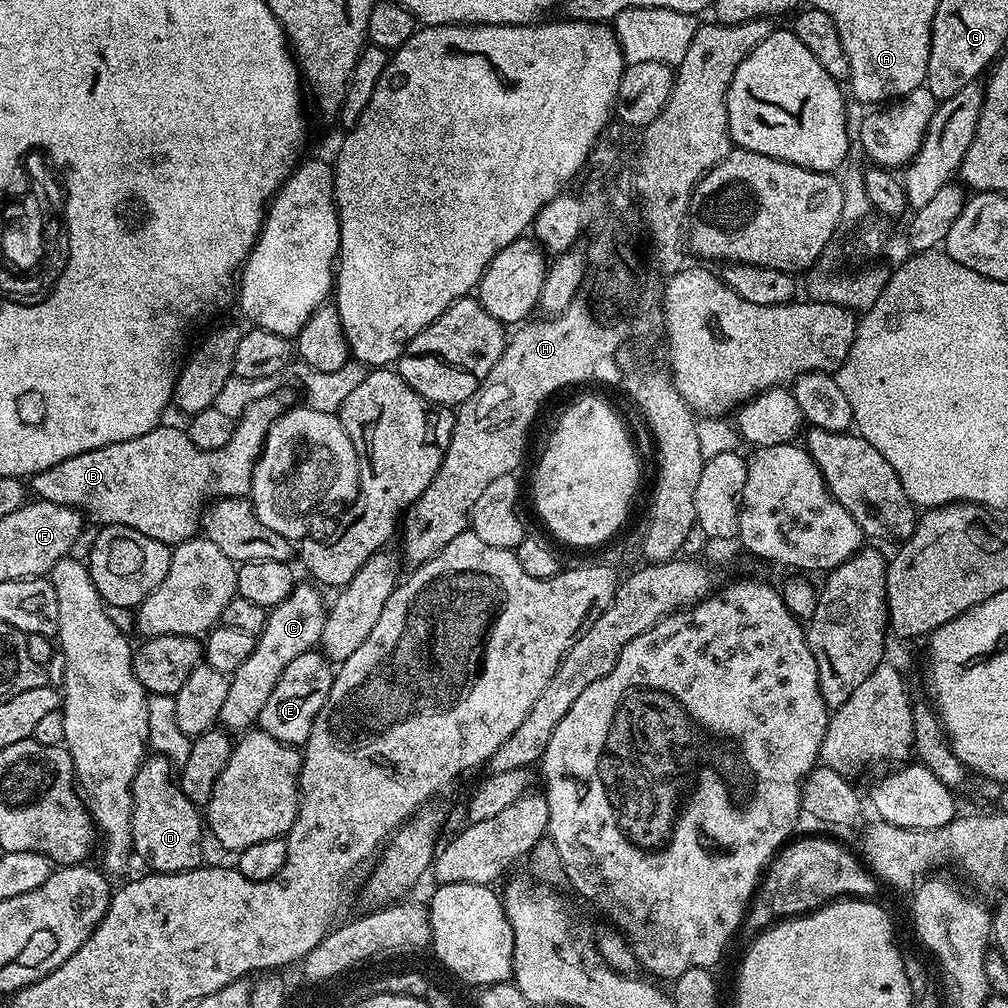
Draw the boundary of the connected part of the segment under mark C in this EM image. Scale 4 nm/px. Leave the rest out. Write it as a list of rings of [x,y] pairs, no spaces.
[[[297,583],[289,596],[268,612],[268,621],[256,637],[250,658],[246,658],[246,662],[242,662],[242,666],[231,673],[219,719],[219,723],[229,733],[243,734],[249,731],[259,721],[262,706],[266,706],[266,698],[270,698],[274,686],[278,686],[282,670],[286,670],[286,666],[290,666],[298,654],[306,654],[319,645],[326,615],[326,600],[320,597],[321,589],[315,583],[307,583]]]

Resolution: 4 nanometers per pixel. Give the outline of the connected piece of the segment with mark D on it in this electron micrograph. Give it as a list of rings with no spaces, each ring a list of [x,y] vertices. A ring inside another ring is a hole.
[[[155,754],[145,755],[144,761],[140,764],[138,774],[134,774],[134,782],[132,783],[132,851],[138,857],[145,856],[148,859],[148,868],[154,872],[185,872],[191,868],[201,867],[204,856],[204,836],[206,840],[206,828],[202,823],[202,812],[197,805],[190,802],[190,798],[186,798],[186,794],[182,794],[177,777],[174,775],[174,765],[171,760],[167,760],[164,756]]]

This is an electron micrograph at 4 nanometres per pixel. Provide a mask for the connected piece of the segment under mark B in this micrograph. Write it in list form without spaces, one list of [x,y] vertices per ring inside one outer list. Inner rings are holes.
[[[275,394],[254,401],[236,420],[234,438],[230,438],[230,442],[226,442],[222,450],[200,452],[194,446],[194,442],[190,442],[183,427],[157,426],[138,438],[130,438],[126,442],[114,442],[110,446],[102,446],[86,454],[74,454],[74,458],[66,458],[66,462],[58,462],[58,466],[50,466],[50,470],[42,470],[31,477],[31,491],[33,488],[36,491],[33,493],[46,502],[58,502],[58,506],[79,508],[85,517],[93,516],[94,519],[101,520],[99,522],[101,525],[121,524],[163,544],[169,546],[181,544],[197,535],[210,498],[226,496],[244,498],[251,493],[254,466],[264,449],[266,434],[272,423],[286,408],[286,404],[283,404],[279,398],[280,396]]]

